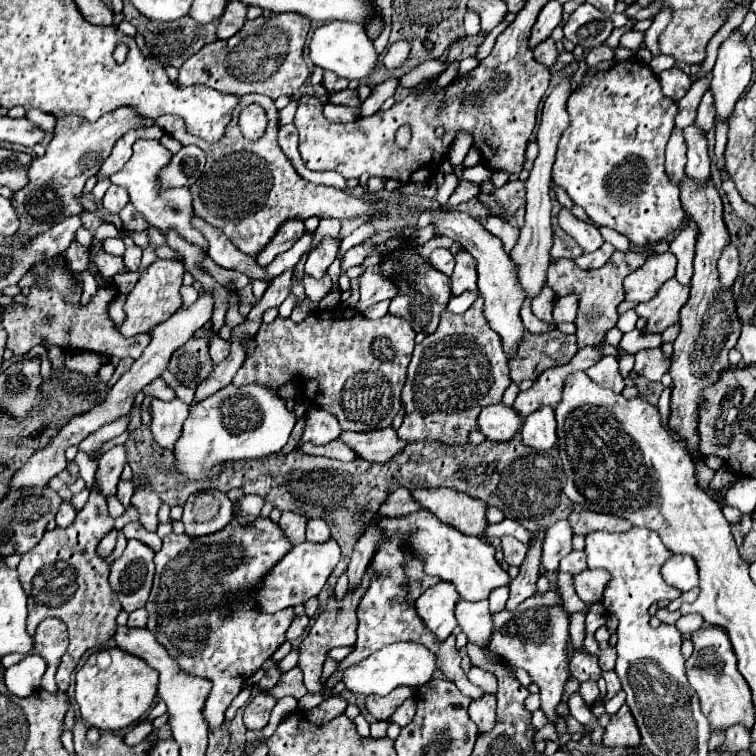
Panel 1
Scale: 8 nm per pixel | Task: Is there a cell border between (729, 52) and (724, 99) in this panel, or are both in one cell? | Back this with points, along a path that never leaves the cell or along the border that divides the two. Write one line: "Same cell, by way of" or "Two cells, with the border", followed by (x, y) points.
Same cell, by way of (729, 76)

